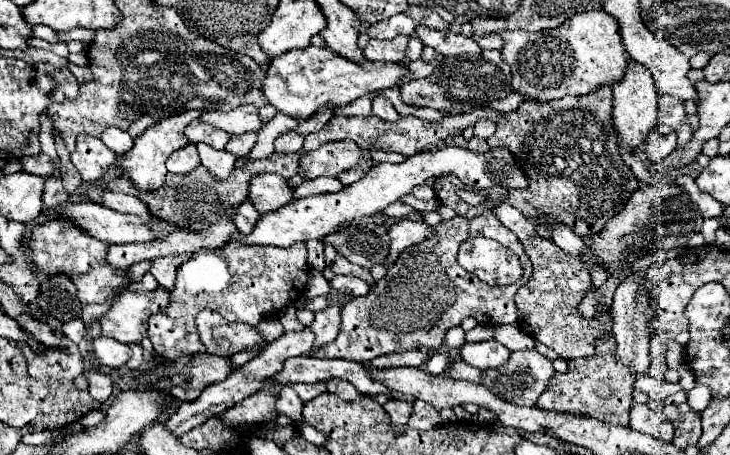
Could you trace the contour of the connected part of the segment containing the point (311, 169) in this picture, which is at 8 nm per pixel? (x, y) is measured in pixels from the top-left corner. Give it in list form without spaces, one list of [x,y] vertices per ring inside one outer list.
[[[331,141],[331,143],[323,143],[317,151],[305,153],[305,155],[301,157],[299,175],[301,175],[303,179],[315,179],[315,177],[323,177],[323,175],[337,177],[337,175],[343,173],[343,171],[355,169],[355,167],[359,165],[359,159],[361,159],[361,149],[357,147],[355,141]]]

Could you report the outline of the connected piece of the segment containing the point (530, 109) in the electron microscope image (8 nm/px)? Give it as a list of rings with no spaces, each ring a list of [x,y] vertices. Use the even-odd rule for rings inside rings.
[[[599,87],[599,91],[593,91],[593,93],[587,93],[583,97],[563,97],[559,101],[523,101],[519,105],[517,111],[513,111],[511,115],[507,115],[507,119],[501,119],[497,123],[497,131],[487,139],[489,147],[507,147],[517,159],[519,159],[519,165],[523,167],[523,173],[529,177],[529,189],[527,191],[509,191],[507,195],[507,203],[515,205],[525,217],[533,219],[535,215],[551,215],[553,219],[559,219],[563,223],[567,223],[573,231],[577,231],[577,235],[581,237],[587,237],[587,235],[593,235],[595,231],[599,231],[611,217],[615,217],[623,207],[625,207],[625,199],[629,199],[633,195],[635,189],[639,189],[639,181],[635,179],[635,175],[631,173],[631,169],[623,163],[621,155],[619,155],[619,149],[617,149],[617,143],[615,143],[615,131],[611,129],[611,107],[613,107],[613,91],[609,87]]]

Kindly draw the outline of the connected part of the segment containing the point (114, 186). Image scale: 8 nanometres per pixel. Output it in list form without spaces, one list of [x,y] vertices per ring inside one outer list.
[[[117,177],[117,179],[109,181],[107,189],[109,189],[109,191],[115,191],[115,193],[129,193],[129,195],[135,195],[135,187],[131,187],[131,183],[127,183],[127,177]]]

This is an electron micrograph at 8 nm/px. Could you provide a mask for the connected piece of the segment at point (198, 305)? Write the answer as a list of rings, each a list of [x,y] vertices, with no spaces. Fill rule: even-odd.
[[[227,243],[221,249],[199,249],[193,253],[195,257],[183,263],[177,271],[177,281],[173,291],[169,291],[171,299],[169,305],[149,317],[149,339],[153,343],[153,349],[163,359],[173,359],[179,353],[203,353],[205,345],[197,341],[197,327],[195,317],[205,307],[215,307],[225,319],[229,321],[241,321],[249,325],[257,325],[261,319],[279,313],[285,305],[293,303],[297,297],[303,295],[307,279],[309,279],[309,267],[307,267],[307,249],[305,243],[295,243],[287,249],[281,247],[243,247],[241,243]]]

